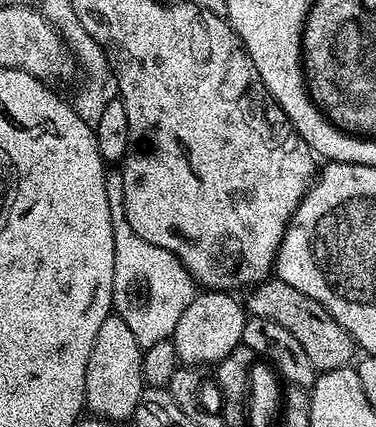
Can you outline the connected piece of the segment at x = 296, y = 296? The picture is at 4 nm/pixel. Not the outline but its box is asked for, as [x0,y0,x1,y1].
[246,279,354,371]

